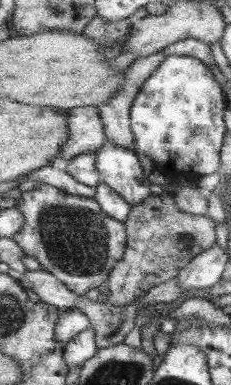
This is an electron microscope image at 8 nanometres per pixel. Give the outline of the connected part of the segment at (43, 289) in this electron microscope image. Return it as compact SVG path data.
M27 270L20 279L21 286L33 291L40 301L55 305L59 309L79 307L81 297L69 290L59 278L45 270Z

